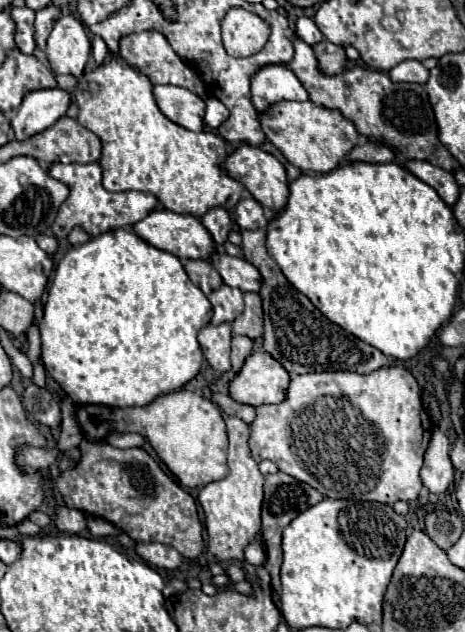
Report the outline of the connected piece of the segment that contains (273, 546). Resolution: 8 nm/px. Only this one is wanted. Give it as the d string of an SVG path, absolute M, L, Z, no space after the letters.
M282 471L274 473L274 475L266 475L266 483L264 483L264 503L262 503L262 543L266 547L266 571L272 577L272 587L276 591L280 591L280 565L282 565L282 529L294 519L298 517L302 511L306 511L308 507L316 505L318 501L322 501L322 495L310 487L308 483L302 483Z

